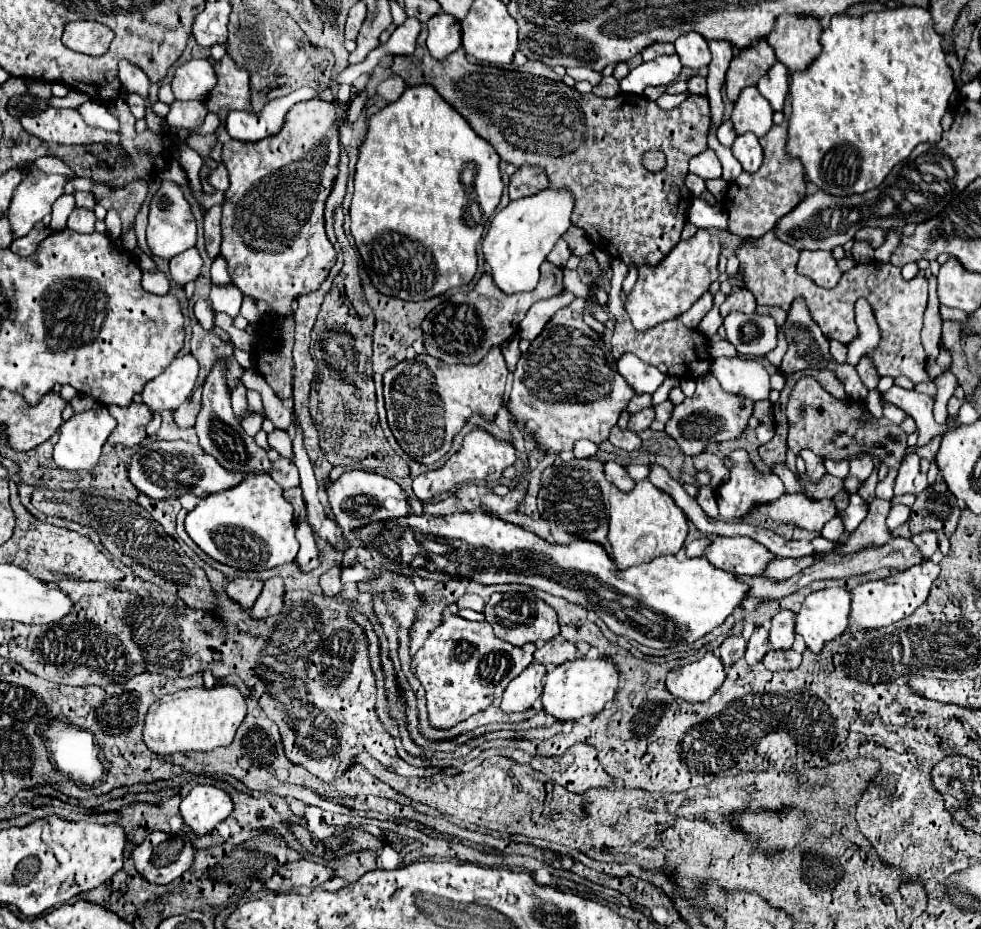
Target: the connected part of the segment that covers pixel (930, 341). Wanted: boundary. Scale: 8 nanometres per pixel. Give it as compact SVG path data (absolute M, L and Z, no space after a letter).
M928 277L928 285L930 285L930 299L928 299L928 309L924 313L924 327L922 327L922 345L924 351L928 355L928 359L936 359L938 357L938 343L942 337L942 321L940 321L940 303L938 303L938 295L936 295L936 277Z

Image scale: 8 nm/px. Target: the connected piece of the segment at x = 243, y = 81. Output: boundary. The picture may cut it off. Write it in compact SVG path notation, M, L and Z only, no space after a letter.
M224 55L224 59L222 59L220 63L214 63L212 59L210 59L210 63L214 65L214 71L216 71L218 83L216 83L216 87L210 91L210 95L204 99L204 103L206 103L208 111L212 111L212 113L216 113L216 115L220 117L220 121L222 121L220 129L224 129L224 121L226 121L228 111L232 111L232 109L250 109L248 73L246 73L244 67L238 67L238 65L230 59L230 55Z

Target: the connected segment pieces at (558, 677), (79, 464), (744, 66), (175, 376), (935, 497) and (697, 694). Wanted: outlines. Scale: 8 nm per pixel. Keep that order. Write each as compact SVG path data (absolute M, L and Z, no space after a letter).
M604 657L598 659L576 659L562 663L554 669L548 669L544 677L544 691L542 691L542 709L544 713L552 715L558 721L578 721L586 715L596 715L604 709L608 701L614 699L618 689L618 671L614 663Z
M98 405L96 409L78 413L72 419L64 421L62 427L60 427L58 443L54 445L54 461L56 461L56 465L62 467L62 469L70 469L70 471L72 469L78 471L78 469L94 467L98 463L100 449L106 443L108 435L114 431L114 427L116 427L116 419L108 413L106 405Z
M758 41L756 45L742 49L738 57L732 59L728 75L726 75L726 95L732 103L736 103L740 91L748 85L756 85L762 75L776 63L774 51L766 41Z
M190 353L184 357L176 357L164 369L164 373L146 383L142 391L142 401L148 405L152 413L166 409L174 411L190 397L196 377L198 377L198 361Z
M936 483L916 497L910 515L910 531L918 535L922 531L936 531L950 535L954 533L960 519L956 497L946 489L944 483Z
M706 653L700 661L672 669L666 677L666 689L690 703L704 703L718 691L720 683L726 679L724 665L714 653Z

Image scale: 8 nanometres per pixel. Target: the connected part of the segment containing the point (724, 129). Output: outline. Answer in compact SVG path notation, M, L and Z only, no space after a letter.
M726 121L724 125L718 127L718 141L720 141L724 147L732 147L734 139L736 139L736 133L734 133L734 127L732 127L730 121Z

